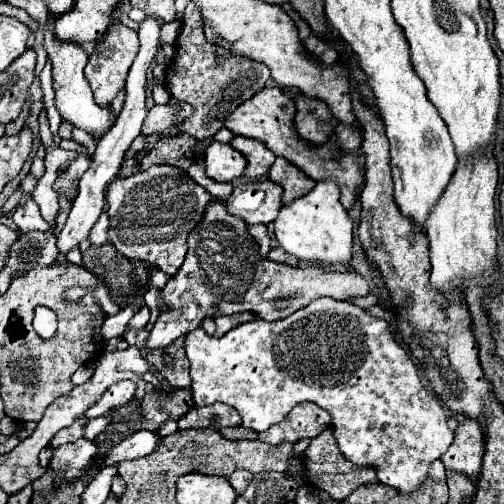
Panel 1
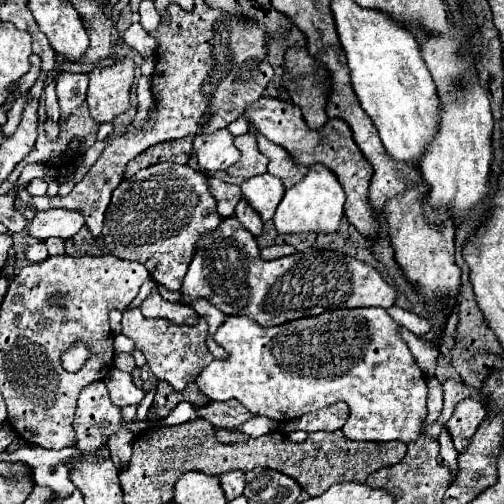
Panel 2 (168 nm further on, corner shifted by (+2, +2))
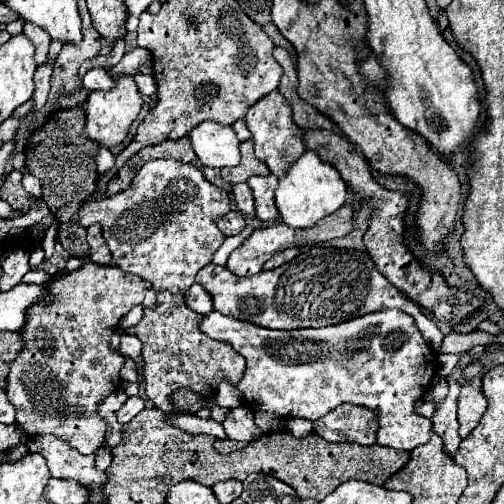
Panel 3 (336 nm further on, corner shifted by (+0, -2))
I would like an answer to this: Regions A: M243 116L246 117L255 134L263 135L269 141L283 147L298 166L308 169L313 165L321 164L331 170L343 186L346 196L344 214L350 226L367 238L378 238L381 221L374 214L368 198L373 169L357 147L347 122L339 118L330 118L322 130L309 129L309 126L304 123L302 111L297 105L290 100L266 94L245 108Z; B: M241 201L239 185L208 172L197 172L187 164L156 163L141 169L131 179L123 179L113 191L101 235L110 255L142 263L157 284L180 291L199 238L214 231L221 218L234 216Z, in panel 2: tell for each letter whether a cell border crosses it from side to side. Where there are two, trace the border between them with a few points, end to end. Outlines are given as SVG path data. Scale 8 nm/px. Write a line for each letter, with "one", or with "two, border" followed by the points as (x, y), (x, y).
A: one
B: two, border (202, 172), (207, 190), (216, 203), (216, 211), (222, 217)

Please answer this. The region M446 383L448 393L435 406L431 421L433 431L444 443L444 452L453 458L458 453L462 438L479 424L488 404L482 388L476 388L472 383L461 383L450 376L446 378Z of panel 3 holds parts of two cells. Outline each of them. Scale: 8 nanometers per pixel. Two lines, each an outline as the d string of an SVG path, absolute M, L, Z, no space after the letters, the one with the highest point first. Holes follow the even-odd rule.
M450 376L446 378L446 383L448 393L444 399L435 406L435 413L433 413L431 421L433 431L439 434L444 443L444 452L447 453L447 456L453 458L455 453L458 453L459 443L461 443L462 440L458 433L459 424L457 419L457 399L462 383Z
M462 383L457 402L458 433L464 438L477 427L488 404L482 388L476 388L472 383Z

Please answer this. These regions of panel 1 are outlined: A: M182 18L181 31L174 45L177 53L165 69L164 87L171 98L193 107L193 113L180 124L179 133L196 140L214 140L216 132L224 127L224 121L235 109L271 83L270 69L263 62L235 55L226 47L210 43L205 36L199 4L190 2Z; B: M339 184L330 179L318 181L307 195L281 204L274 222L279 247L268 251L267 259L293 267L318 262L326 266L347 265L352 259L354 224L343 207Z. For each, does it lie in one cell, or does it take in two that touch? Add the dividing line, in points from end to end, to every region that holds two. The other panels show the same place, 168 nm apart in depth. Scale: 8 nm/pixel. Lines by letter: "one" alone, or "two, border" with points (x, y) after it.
A: one
B: two, border (279, 246), (291, 254), (302, 261)

